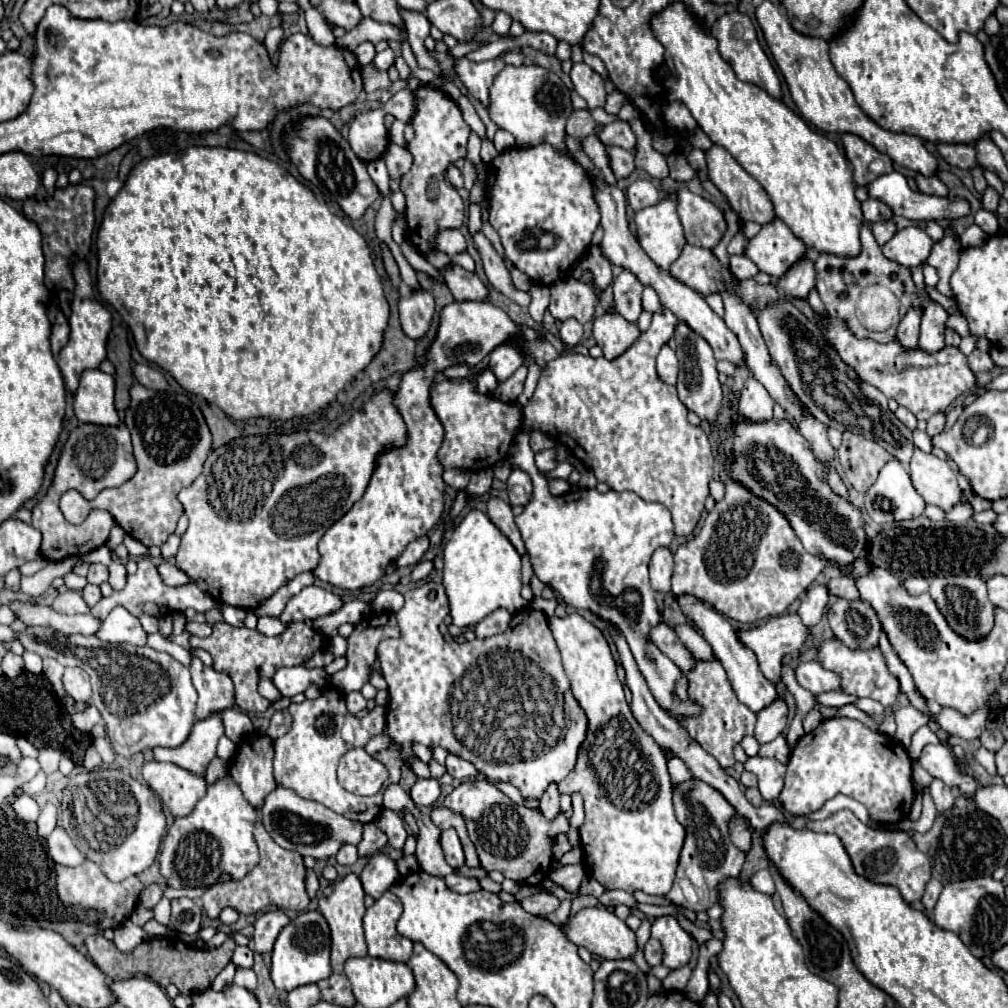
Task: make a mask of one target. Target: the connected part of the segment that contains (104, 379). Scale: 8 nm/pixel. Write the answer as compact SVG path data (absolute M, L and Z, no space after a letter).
M85 370L75 394L75 416L83 424L117 426L119 416L113 406L113 376L101 370Z

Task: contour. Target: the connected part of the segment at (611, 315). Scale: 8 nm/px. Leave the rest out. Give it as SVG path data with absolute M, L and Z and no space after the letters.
M605 312L593 320L593 336L605 358L617 358L617 354L623 354L639 334L637 324L625 320L617 312Z

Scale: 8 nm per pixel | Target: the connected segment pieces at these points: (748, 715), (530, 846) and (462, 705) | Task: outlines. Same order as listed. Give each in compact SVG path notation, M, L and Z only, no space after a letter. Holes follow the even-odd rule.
M695 660L695 666L687 672L683 672L687 678L687 696L695 704L701 706L701 712L697 716L683 716L679 718L679 724L689 732L693 740L701 744L705 752L717 758L721 768L731 768L735 764L733 758L733 746L741 742L743 736L754 736L757 715L741 704L731 688L731 682L725 674L725 668L717 660Z
M487 780L461 782L451 794L445 796L443 806L463 816L481 866L485 870L499 870L505 878L511 878L517 884L539 886L547 878L553 864L553 840L559 832L569 830L565 814L559 814L553 822L549 822L541 812L515 804Z
M427 582L419 588L413 588L409 592L405 592L405 606L397 612L397 622L399 622L399 628L401 628L401 634L399 638L387 638L379 644L377 648L377 660L381 664L381 672L383 672L383 678L387 680L387 686L389 686L389 710L387 710L387 734L393 738L395 744L401 746L403 754L405 756L411 756L411 744L413 742L419 742L419 744L425 744L425 746L441 746L445 748L447 752L475 764L475 768L479 770L479 774L483 774L487 780L491 782L509 782L513 784L515 788L519 788L519 792L523 794L525 800L531 800L531 798L541 798L543 792L547 790L549 784L553 782L559 782L563 780L569 770L575 766L575 760L577 760L577 750L585 738L585 726L587 726L587 718L585 718L585 712L581 710L581 706L577 704L577 700L573 698L571 694L571 688L569 688L569 680L563 672L563 664L561 664L561 656L559 656L559 648L551 636L551 630L547 626L547 618L543 612L539 610L533 610L533 608L525 608L521 612L517 612L509 624L509 628L503 632L503 634L497 634L497 636L491 636L491 638L485 638L485 640L471 640L471 642L465 642L465 644L447 644L439 632L439 624L443 622L443 618L449 614L449 604L447 604L447 598L445 598L445 592L443 592L443 586L441 584L435 584L435 582ZM435 590L437 596L435 600L427 598L427 592ZM559 694L563 696L563 720L555 720L555 702L559 706Z

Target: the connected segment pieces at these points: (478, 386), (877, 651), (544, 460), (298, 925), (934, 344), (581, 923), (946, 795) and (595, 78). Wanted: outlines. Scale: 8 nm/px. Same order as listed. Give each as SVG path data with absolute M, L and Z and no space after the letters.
M485 368L477 378L473 378L473 384L475 384L475 392L493 394L493 390L497 388L497 378L493 378L493 372Z
M827 638L821 642L821 646L817 650L817 662L823 668L827 668L839 676L841 692L845 692L845 694L853 694L859 698L873 698L873 700L881 702L885 708L895 706L899 700L899 694L901 694L899 680L889 672L885 656L879 646L875 646L871 650L859 650L859 648L855 650L855 648L845 646L837 638Z
M553 448L549 450L541 450L535 454L535 466L541 470L541 474L547 474L555 468L557 462L553 462Z
M301 912L295 920L291 920L279 934L273 948L273 964L271 964L271 980L279 990L293 990L297 986L315 984L331 976L329 964L329 926L321 912Z
M927 294L927 308L923 312L921 318L921 338L919 338L919 348L927 354L935 354L939 350L945 348L945 320L947 320L947 312L943 306L939 306L937 302L933 302Z
M601 906L579 910L575 916L571 916L561 926L561 932L575 946L583 946L591 954L597 954L597 956L601 956L605 960L633 958L633 954L635 954L635 934L633 934L633 930L623 920L619 920L613 912L609 912L607 908L601 908Z
M933 780L933 784L929 786L929 792L931 792L931 798L935 802L935 808L939 814L947 812L953 808L955 804L955 796L953 796L953 790L949 790L949 786L945 786L941 780Z
M573 64L571 70L571 82L577 90L577 94L587 102L589 108L603 108L605 106L605 86L603 86L603 78L593 72L587 64Z

